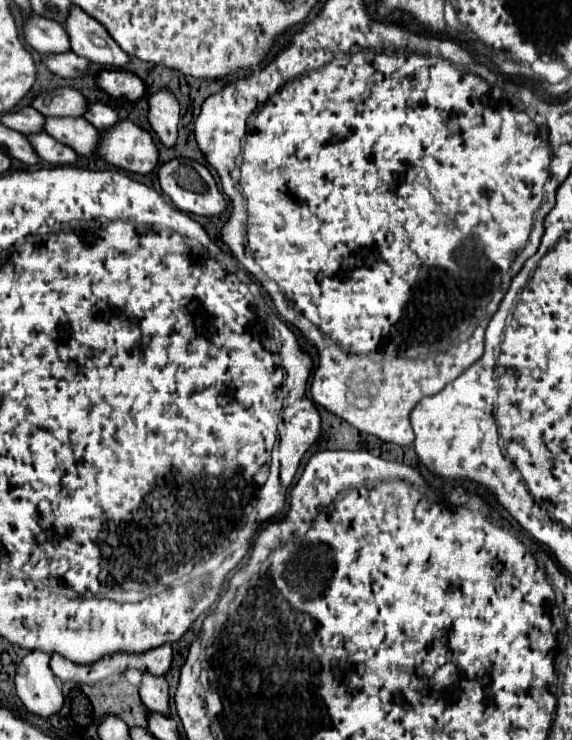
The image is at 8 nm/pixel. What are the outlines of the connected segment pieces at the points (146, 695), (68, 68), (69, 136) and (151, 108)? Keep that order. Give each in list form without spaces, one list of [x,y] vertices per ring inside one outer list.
[[[142,673],[142,685],[140,685],[140,699],[150,711],[158,713],[170,713],[168,711],[168,683],[164,677]]]
[[[72,51],[66,53],[54,53],[54,55],[44,55],[44,65],[60,75],[60,77],[78,77],[78,73],[84,73],[88,69],[88,61]]]
[[[46,117],[44,133],[48,133],[56,141],[72,147],[78,155],[84,155],[84,157],[94,157],[92,153],[96,151],[98,141],[100,141],[100,131],[96,131],[96,127],[88,125],[88,121],[82,117],[80,119]]]
[[[160,89],[148,99],[148,123],[164,147],[172,147],[178,139],[178,111],[178,99],[168,89]]]

